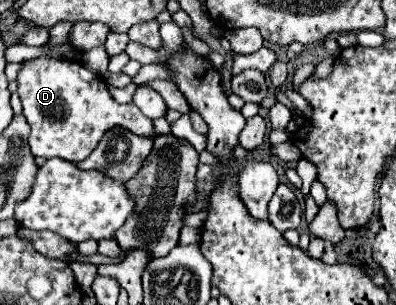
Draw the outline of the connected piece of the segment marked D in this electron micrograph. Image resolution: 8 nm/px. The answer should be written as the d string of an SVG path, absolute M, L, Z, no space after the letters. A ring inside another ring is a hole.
M39 56L33 60L21 62L23 68L19 70L17 84L19 84L19 98L23 104L23 114L27 122L31 124L31 134L29 134L29 146L33 156L43 156L43 158L65 158L69 162L81 162L87 158L97 142L101 140L103 132L107 132L113 126L123 126L135 134L145 134L145 136L155 136L153 124L147 116L141 114L141 110L135 104L117 104L109 90L107 84L101 76L89 72L83 62L79 60L57 60L53 56Z

